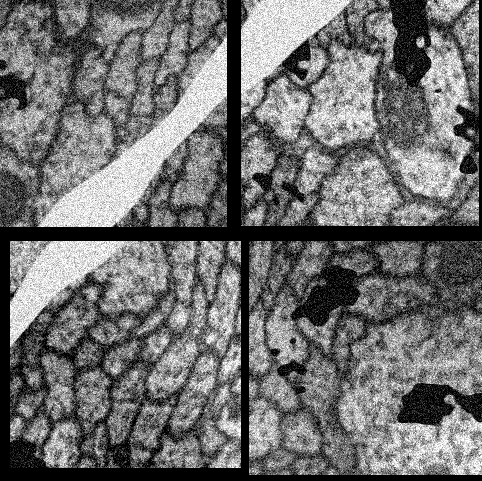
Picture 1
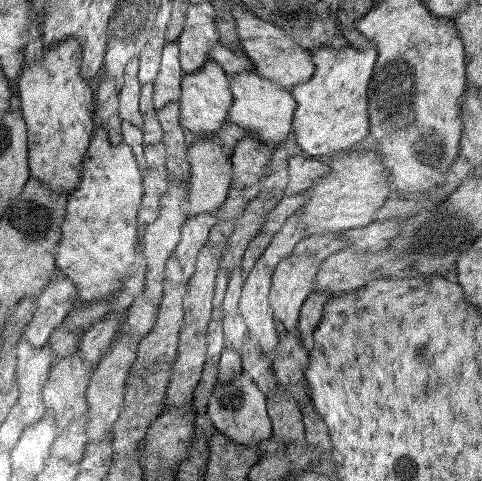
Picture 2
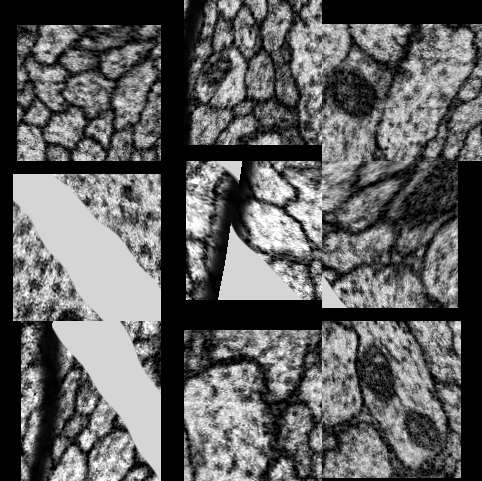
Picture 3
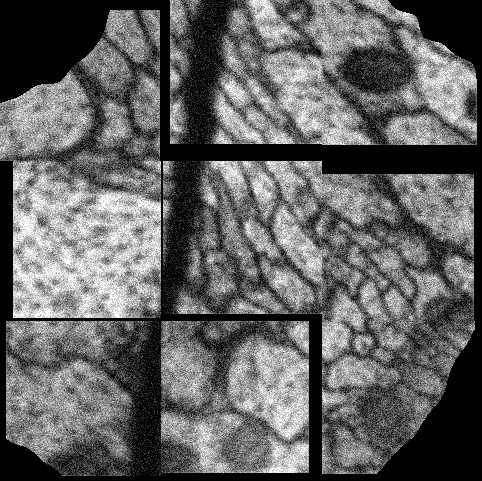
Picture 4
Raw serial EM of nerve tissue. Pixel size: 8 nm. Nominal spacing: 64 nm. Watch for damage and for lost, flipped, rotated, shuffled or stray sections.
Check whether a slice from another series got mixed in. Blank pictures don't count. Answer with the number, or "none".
none

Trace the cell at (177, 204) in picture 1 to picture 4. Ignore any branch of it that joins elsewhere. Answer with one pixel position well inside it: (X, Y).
(316, 267)

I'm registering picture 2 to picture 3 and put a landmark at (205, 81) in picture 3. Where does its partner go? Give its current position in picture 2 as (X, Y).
(218, 404)

